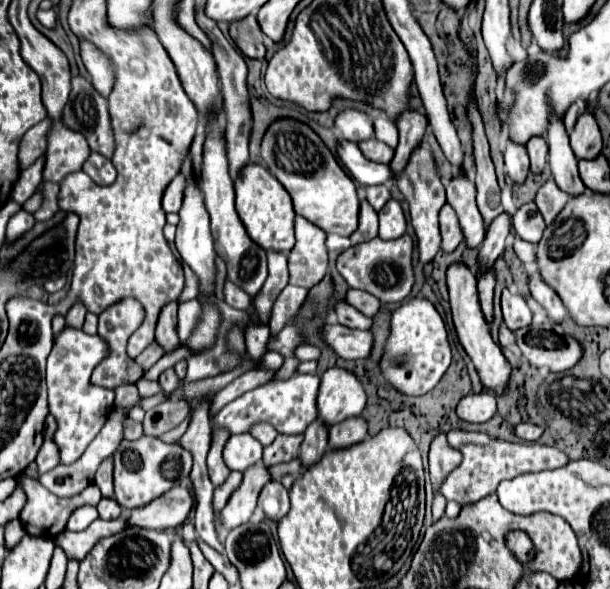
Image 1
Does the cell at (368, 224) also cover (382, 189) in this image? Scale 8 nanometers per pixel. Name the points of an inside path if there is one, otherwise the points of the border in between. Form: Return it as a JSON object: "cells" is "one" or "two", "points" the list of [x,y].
{"cells":"two","points":[[366,199],[368,200],[368,202],[370,202],[371,205],[373,205],[373,207],[377,211],[379,211]]}

